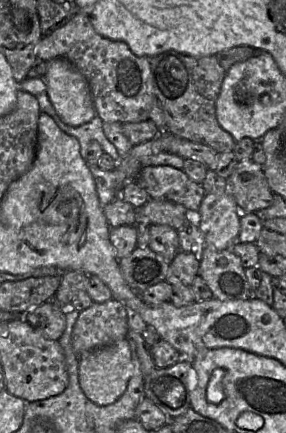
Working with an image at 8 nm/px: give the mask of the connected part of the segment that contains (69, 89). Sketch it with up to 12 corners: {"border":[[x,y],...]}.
{"border":[[65,58],[47,64],[47,93],[73,127],[97,112],[85,77]]}

